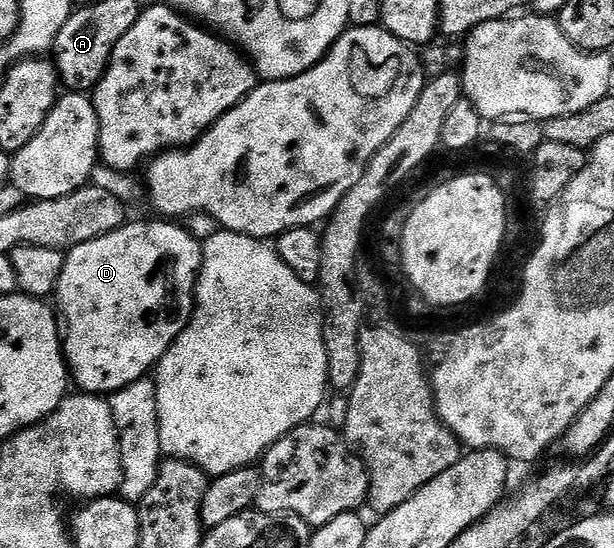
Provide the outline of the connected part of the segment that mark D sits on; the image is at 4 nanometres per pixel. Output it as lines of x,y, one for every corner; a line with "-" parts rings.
131,220
128,221
127,225
109,232
109,236
101,236
97,240
77,244
72,250
66,251
61,268
61,280
55,289
53,302
56,302
54,305
57,307
57,317
61,323
63,359
67,362
67,369
74,385
76,382
79,385
76,387
82,393
110,396
116,394
121,388
148,377
149,371
158,366
167,349
173,344
173,340
177,340
179,333
191,323
191,312
195,308
195,285
199,283
199,270
203,266
203,247
200,239
194,238
182,225
171,220
159,221
163,222
135,222
135,220

